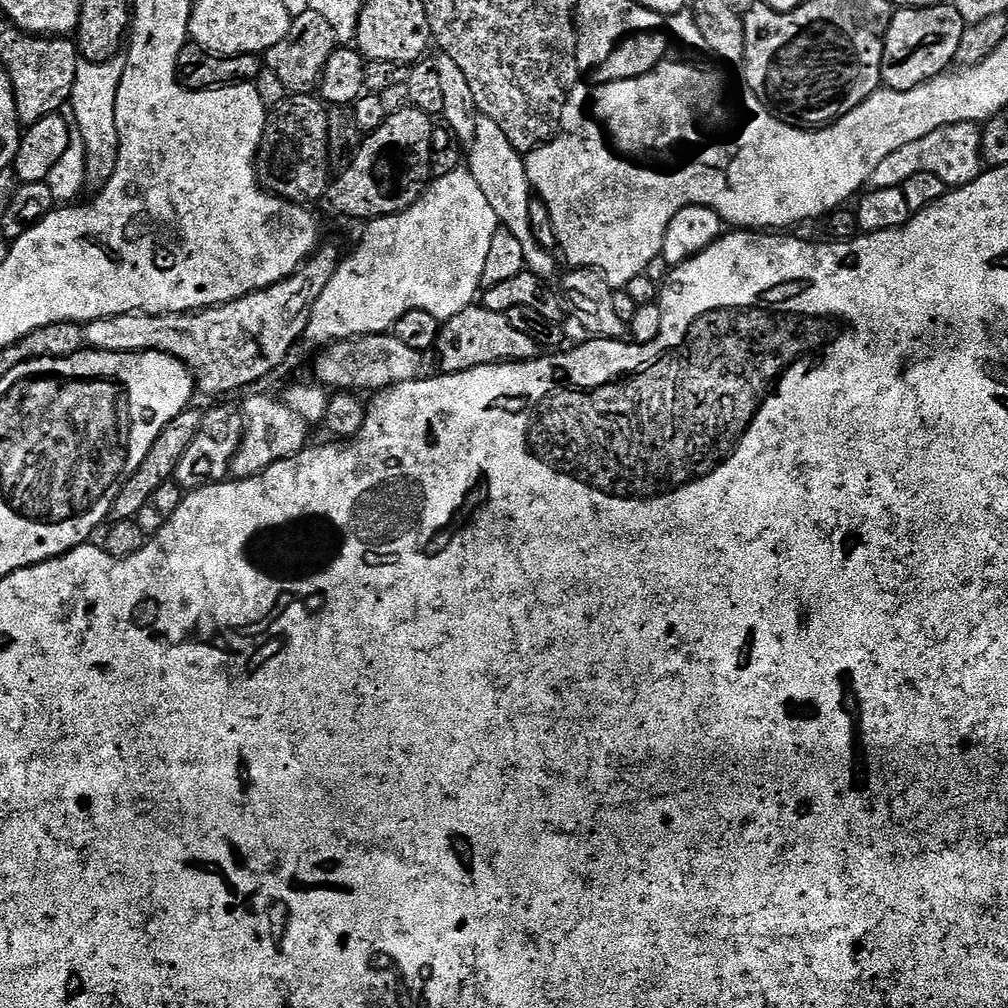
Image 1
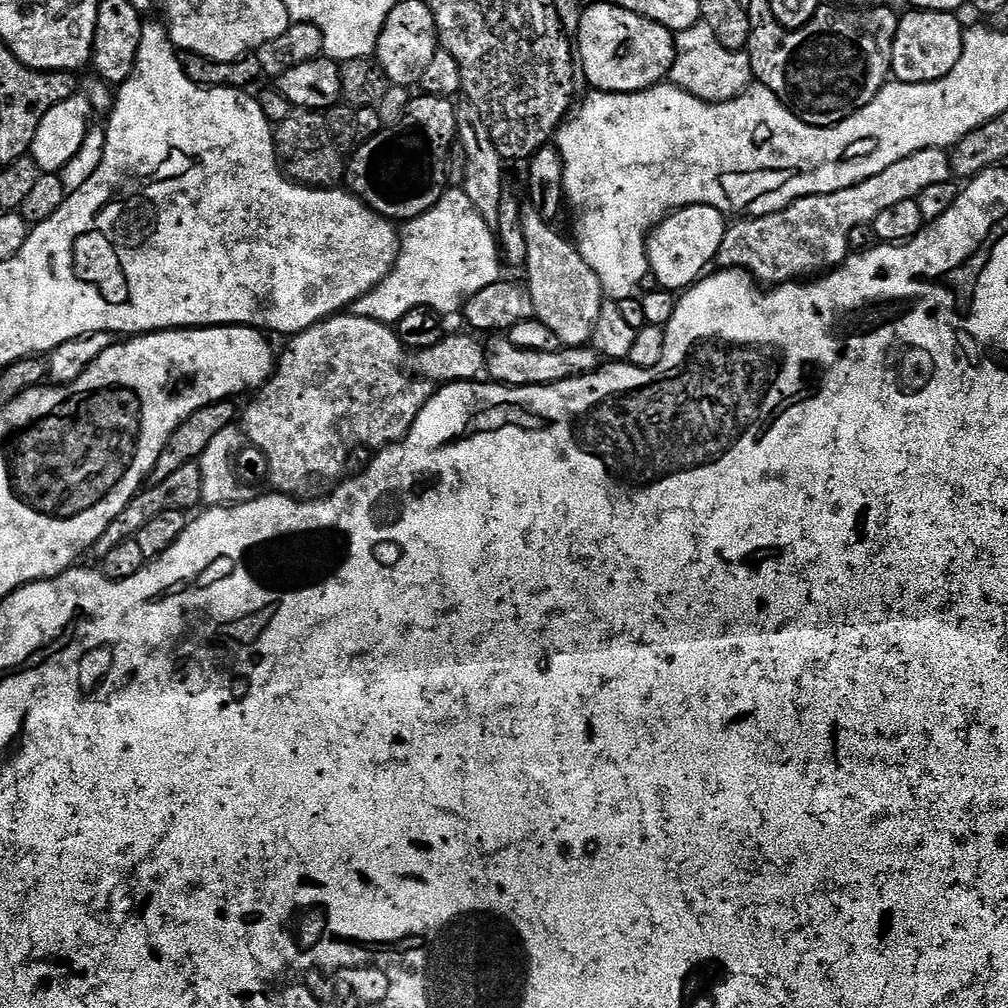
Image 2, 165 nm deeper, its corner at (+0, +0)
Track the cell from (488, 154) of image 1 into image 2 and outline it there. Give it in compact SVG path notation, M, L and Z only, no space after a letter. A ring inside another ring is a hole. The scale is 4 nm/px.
M531 206L520 209L520 225L526 238L526 287L534 302L535 319L540 320L566 348L587 345L598 322L606 297L594 270L586 266L582 254L567 235L559 236L553 225Z

